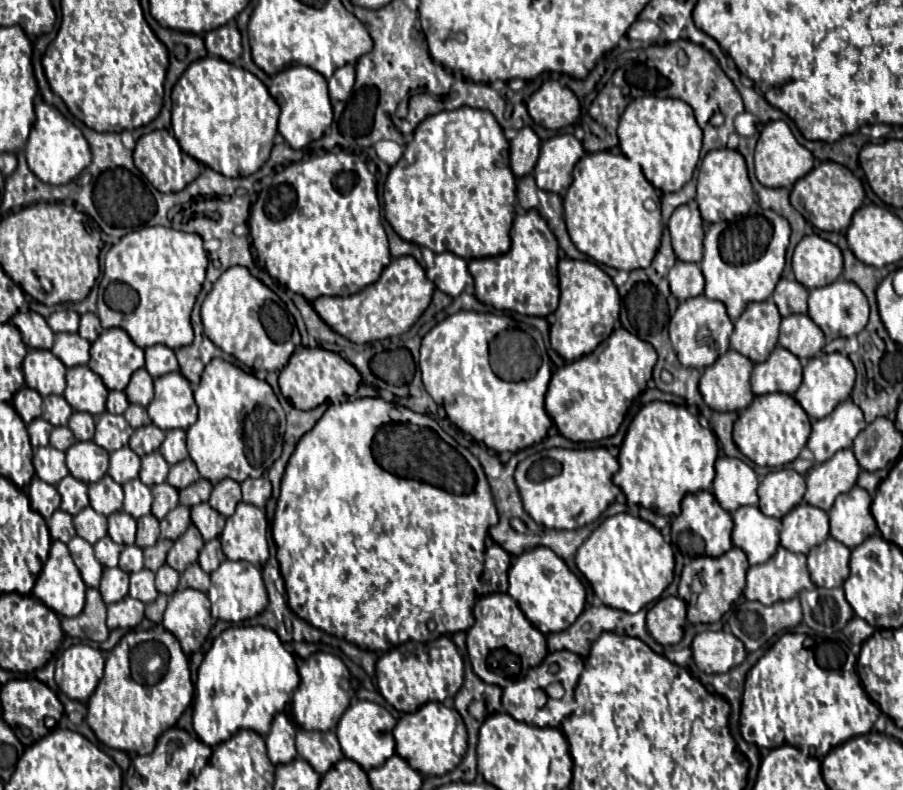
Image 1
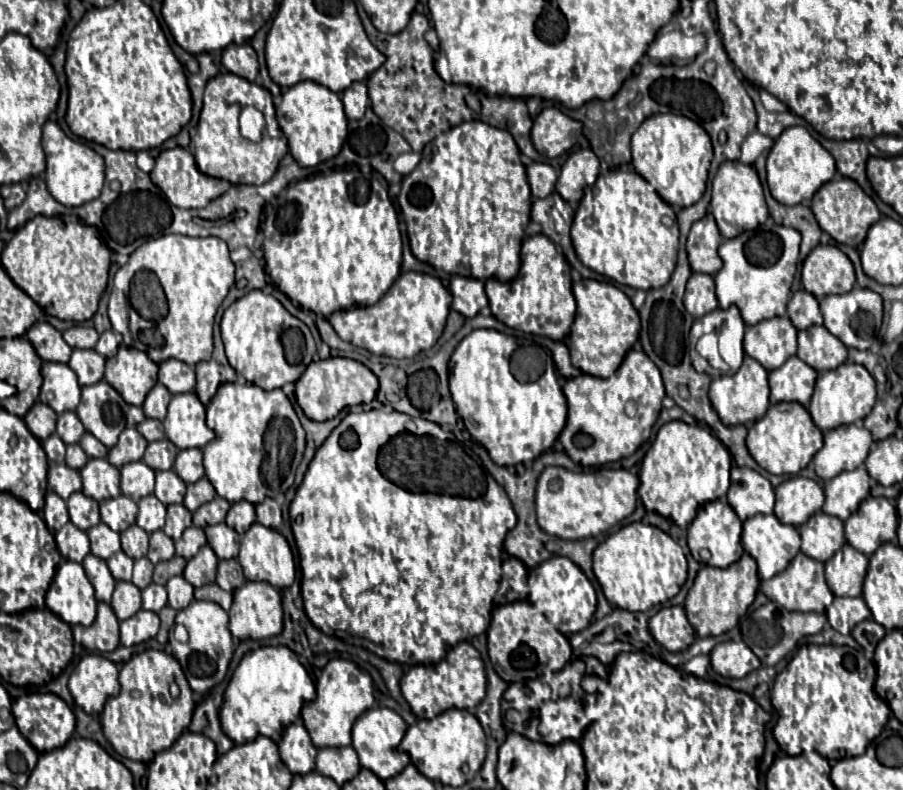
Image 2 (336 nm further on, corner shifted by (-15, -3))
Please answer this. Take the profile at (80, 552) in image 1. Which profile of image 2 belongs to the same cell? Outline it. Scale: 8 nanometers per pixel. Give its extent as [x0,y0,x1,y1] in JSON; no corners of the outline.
[83,555,115,603]

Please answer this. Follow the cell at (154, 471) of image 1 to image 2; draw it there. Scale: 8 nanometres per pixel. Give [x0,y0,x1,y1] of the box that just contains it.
[155,469,185,505]

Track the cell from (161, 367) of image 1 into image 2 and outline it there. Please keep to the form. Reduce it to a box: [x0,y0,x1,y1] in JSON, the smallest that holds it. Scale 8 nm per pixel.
[159,359,195,395]

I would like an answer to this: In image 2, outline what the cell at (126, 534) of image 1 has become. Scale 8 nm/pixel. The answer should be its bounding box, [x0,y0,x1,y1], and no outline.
[121,525,149,559]

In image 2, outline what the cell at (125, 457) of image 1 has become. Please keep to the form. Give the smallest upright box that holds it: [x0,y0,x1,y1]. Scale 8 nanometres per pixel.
[121,461,155,501]

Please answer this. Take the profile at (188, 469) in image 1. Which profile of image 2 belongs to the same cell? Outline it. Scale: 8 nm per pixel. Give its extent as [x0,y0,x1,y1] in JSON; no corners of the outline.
[183,477,215,511]

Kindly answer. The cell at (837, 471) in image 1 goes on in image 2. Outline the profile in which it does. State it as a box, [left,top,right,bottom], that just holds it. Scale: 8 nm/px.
[823,467,869,519]

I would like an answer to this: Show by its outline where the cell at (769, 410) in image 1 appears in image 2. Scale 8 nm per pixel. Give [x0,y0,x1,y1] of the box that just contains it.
[747,403,823,475]

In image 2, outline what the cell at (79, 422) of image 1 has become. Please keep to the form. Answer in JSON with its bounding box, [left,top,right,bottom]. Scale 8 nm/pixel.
[79,433,109,457]

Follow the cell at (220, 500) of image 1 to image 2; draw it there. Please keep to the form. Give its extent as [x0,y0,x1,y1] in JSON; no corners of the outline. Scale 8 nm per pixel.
[227,501,255,535]

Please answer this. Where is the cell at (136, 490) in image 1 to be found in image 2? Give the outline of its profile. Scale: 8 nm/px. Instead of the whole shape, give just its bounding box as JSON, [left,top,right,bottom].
[137,495,165,533]

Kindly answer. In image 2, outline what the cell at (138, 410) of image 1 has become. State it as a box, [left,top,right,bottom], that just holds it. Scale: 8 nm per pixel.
[137,419,165,441]

